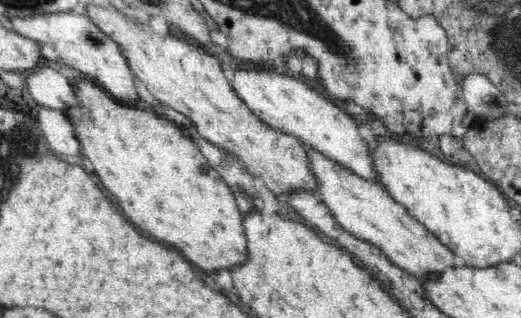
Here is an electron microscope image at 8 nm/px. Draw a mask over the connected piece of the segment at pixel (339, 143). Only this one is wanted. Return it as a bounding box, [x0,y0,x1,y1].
[230,69,380,184]

